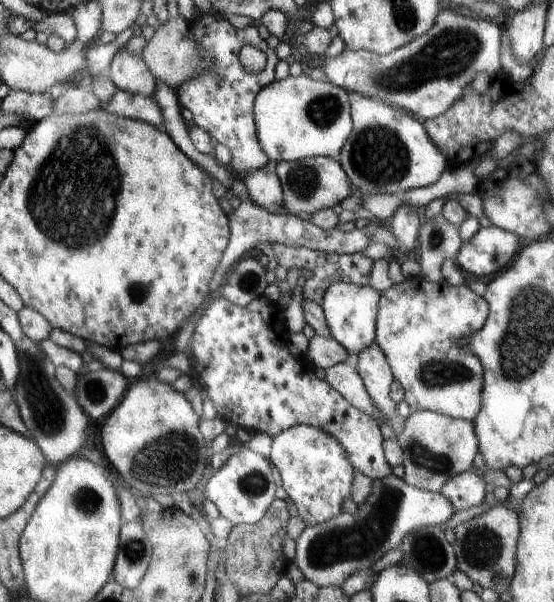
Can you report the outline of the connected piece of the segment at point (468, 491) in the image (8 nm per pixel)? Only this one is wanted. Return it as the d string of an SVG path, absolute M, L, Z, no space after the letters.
M463 472L449 479L439 493L449 500L454 512L481 505L485 499L485 483L474 472Z

